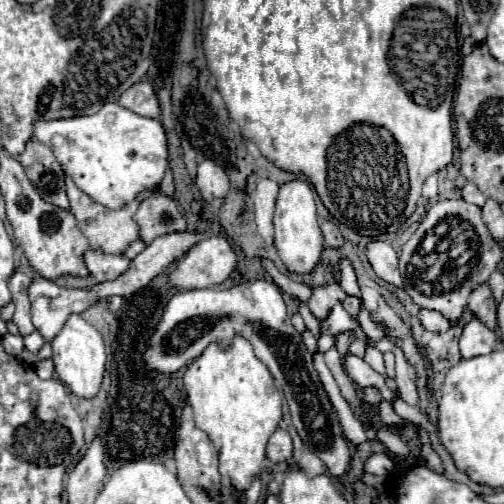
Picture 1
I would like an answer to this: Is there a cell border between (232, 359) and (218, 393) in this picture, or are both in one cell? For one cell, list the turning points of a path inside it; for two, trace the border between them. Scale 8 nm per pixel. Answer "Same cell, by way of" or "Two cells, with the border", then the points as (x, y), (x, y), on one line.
Same cell, by way of (233, 379)

